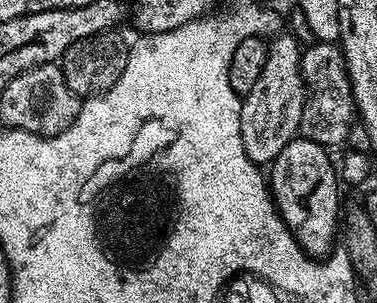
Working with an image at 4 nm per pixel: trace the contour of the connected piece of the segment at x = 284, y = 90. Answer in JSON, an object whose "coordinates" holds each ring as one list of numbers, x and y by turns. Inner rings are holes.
{"coordinates":[[279,34,267,45,265,70,257,78,257,86,249,95,242,97,241,142,245,142,245,154,253,163,269,166,285,150,289,141,296,139,303,113,303,104,307,101,307,86,303,83,301,70,301,44,291,36]]}

